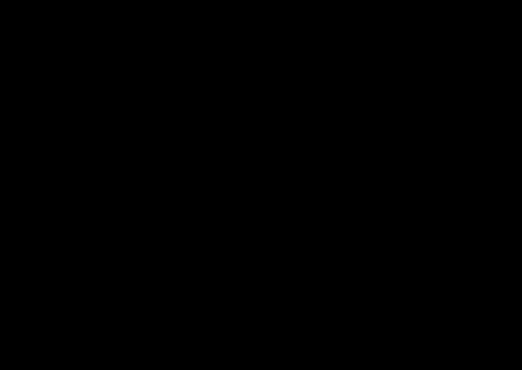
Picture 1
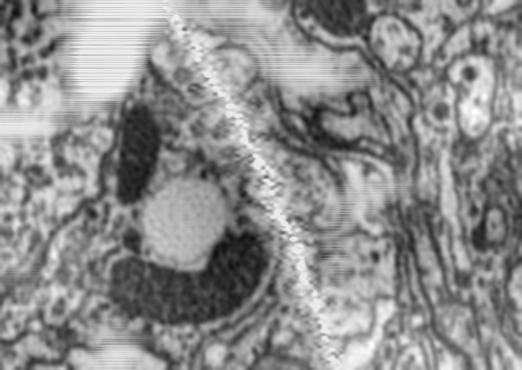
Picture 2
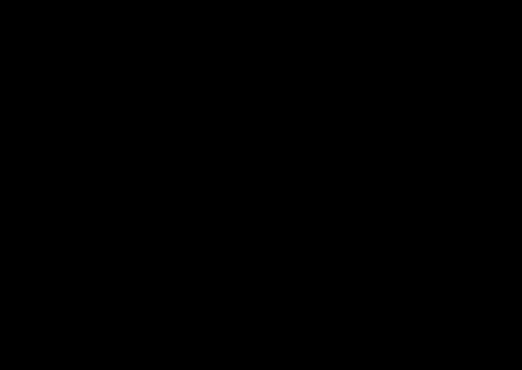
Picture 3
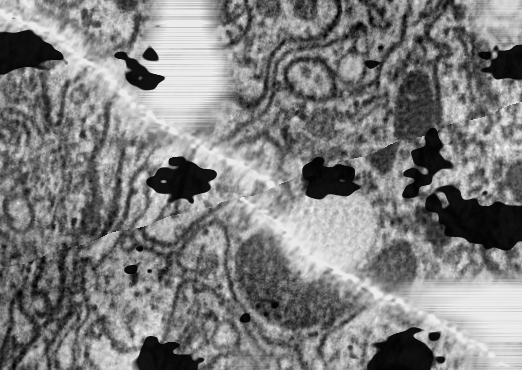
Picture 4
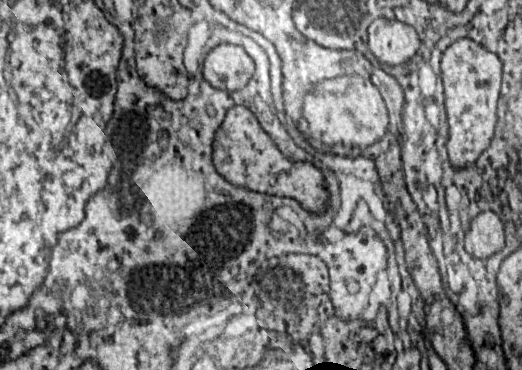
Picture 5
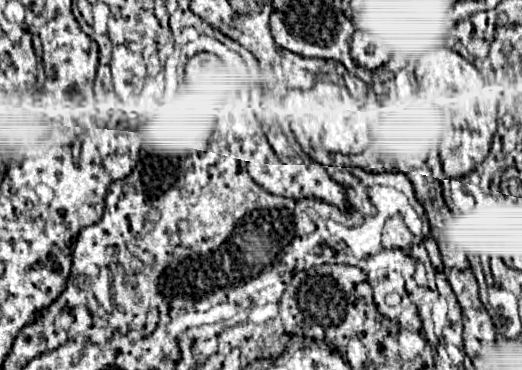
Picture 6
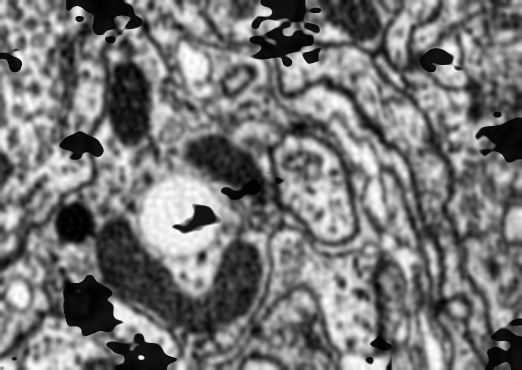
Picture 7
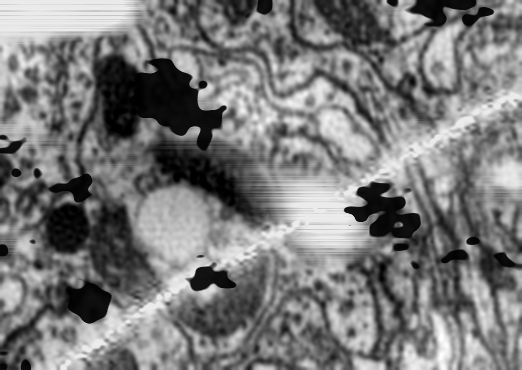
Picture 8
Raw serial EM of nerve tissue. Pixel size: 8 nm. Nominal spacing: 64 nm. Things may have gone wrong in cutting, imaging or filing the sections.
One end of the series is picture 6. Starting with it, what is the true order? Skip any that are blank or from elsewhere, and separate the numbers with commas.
6, 5, 2, 4, 7, 8

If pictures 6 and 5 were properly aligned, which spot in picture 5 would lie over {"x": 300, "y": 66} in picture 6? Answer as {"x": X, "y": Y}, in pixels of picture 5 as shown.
{"x": 323, "y": 57}

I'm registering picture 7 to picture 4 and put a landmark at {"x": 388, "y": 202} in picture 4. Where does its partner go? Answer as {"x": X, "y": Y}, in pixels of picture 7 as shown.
{"x": 124, "y": 192}

